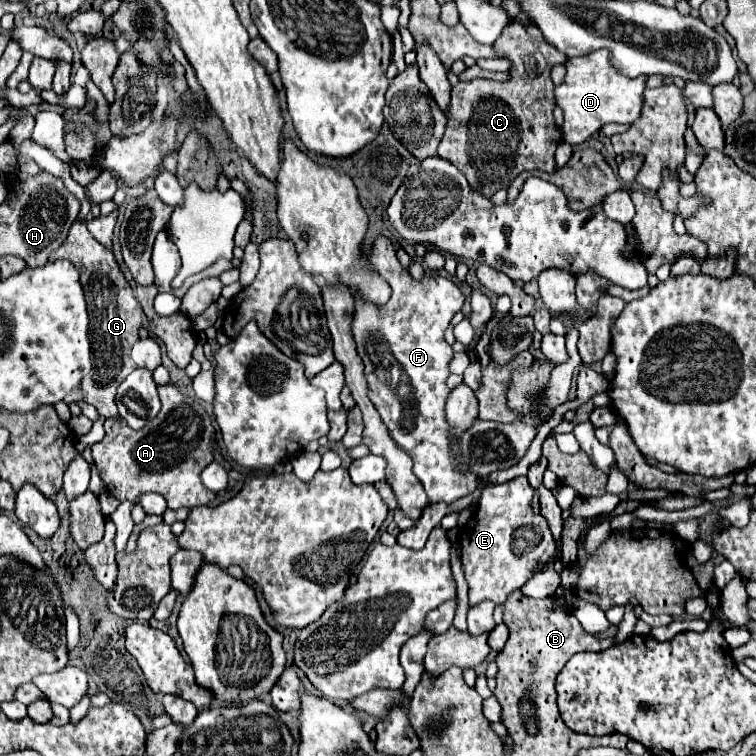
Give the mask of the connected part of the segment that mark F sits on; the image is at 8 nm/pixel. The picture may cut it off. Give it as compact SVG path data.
M379 236L371 252L365 254L373 270L391 286L393 294L387 304L371 306L371 302L355 300L355 318L351 324L357 352L365 364L369 398L377 408L389 436L399 448L413 458L413 472L423 482L429 502L455 502L471 494L477 476L453 472L449 454L449 426L445 422L445 402L449 398L447 378L453 348L445 342L445 330L451 318L461 310L465 296L459 286L437 274L425 272L423 280L413 280L407 268L395 256L389 238Z

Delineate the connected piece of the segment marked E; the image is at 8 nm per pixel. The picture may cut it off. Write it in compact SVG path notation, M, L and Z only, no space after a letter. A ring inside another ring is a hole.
M518 476L495 486L487 486L479 508L461 528L461 560L465 568L465 580L469 584L469 604L475 606L483 600L503 604L519 586L531 580L543 564L555 552L555 540L547 526L547 520L541 514L535 515L531 509L534 490L526 476ZM531 530L539 532L539 540ZM465 554L465 558L463 558Z

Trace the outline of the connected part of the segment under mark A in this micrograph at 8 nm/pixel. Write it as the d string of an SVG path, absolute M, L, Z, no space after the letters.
M173 384L159 386L159 398L161 412L141 430L131 430L123 420L107 418L103 422L105 438L91 444L93 462L101 480L119 502L129 500L137 504L143 494L155 492L167 500L167 508L171 510L211 504L215 494L199 478L201 470L213 462L209 446L215 440L215 428L211 418L197 400L187 398Z

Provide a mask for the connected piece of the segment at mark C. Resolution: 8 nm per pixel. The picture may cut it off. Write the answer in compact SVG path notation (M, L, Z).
M517 20L509 22L503 28L503 34L493 44L499 58L505 58L511 62L509 80L495 82L495 80L471 80L471 82L459 82L451 90L451 104L445 110L447 116L447 128L439 142L437 156L453 162L467 178L469 186L473 190L479 190L485 198L491 198L497 190L505 188L513 178L517 178L525 170L543 170L547 174L553 174L557 170L555 164L555 148L563 142L561 130L557 128L553 120L553 82L551 82L551 68L557 64L565 64L567 58L559 54L553 46L549 46L539 30L531 24L521 24Z

